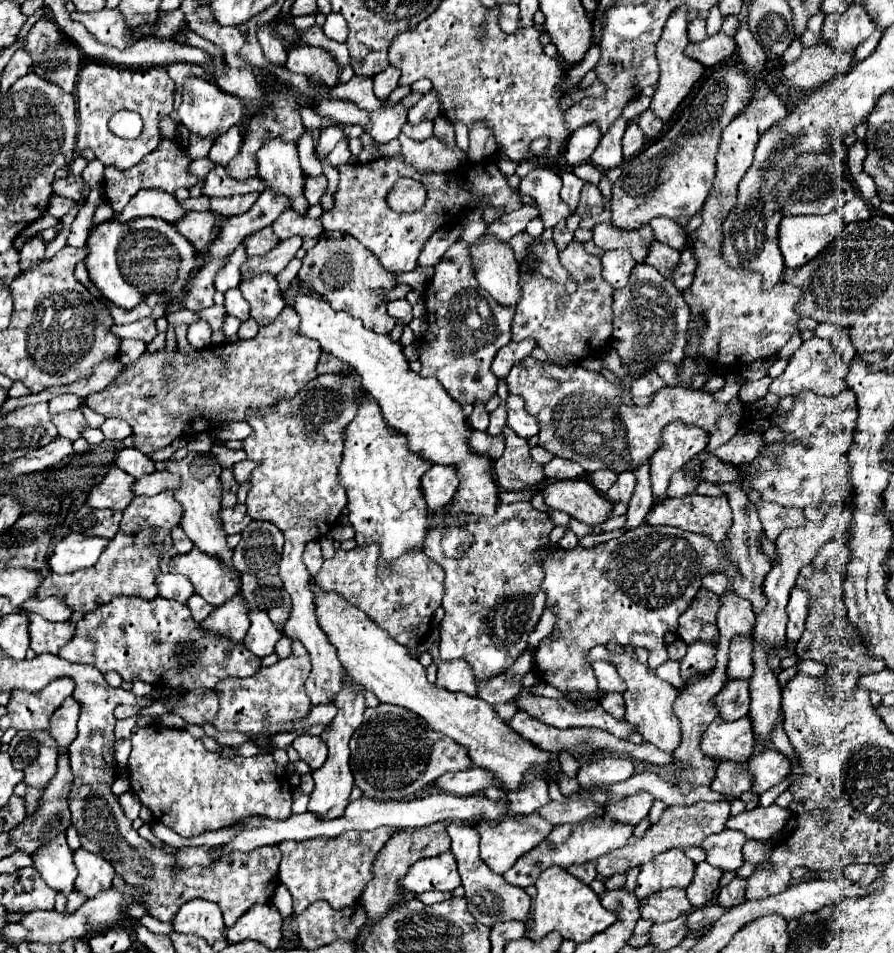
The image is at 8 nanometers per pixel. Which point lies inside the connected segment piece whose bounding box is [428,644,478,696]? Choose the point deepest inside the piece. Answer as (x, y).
(456, 675)

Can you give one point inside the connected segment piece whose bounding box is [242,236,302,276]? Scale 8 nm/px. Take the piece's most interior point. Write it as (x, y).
(273, 262)

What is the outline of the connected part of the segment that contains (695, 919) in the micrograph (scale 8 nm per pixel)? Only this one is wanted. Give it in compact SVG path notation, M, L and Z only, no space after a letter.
M708 904L708 906L702 906L702 908L696 908L692 914L690 914L690 932L700 932L702 928L708 928L712 926L728 908L720 906L720 904Z

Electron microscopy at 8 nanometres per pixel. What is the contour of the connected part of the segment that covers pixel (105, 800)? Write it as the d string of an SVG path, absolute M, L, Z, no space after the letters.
M84 786L76 790L76 794L70 794L68 804L82 848L106 858L124 882L132 882L132 886L148 886L148 898L144 898L144 902L150 908L150 916L160 922L172 922L186 900L206 898L220 906L224 924L232 926L250 906L272 900L278 864L282 858L278 846L260 846L250 854L224 854L216 870L200 870L200 866L192 866L192 870L184 870L184 874L168 874L168 862L162 860L164 852L140 838L140 834L132 828L132 822L122 814L118 798L110 792L110 786L96 786L96 790L92 790L92 786Z

